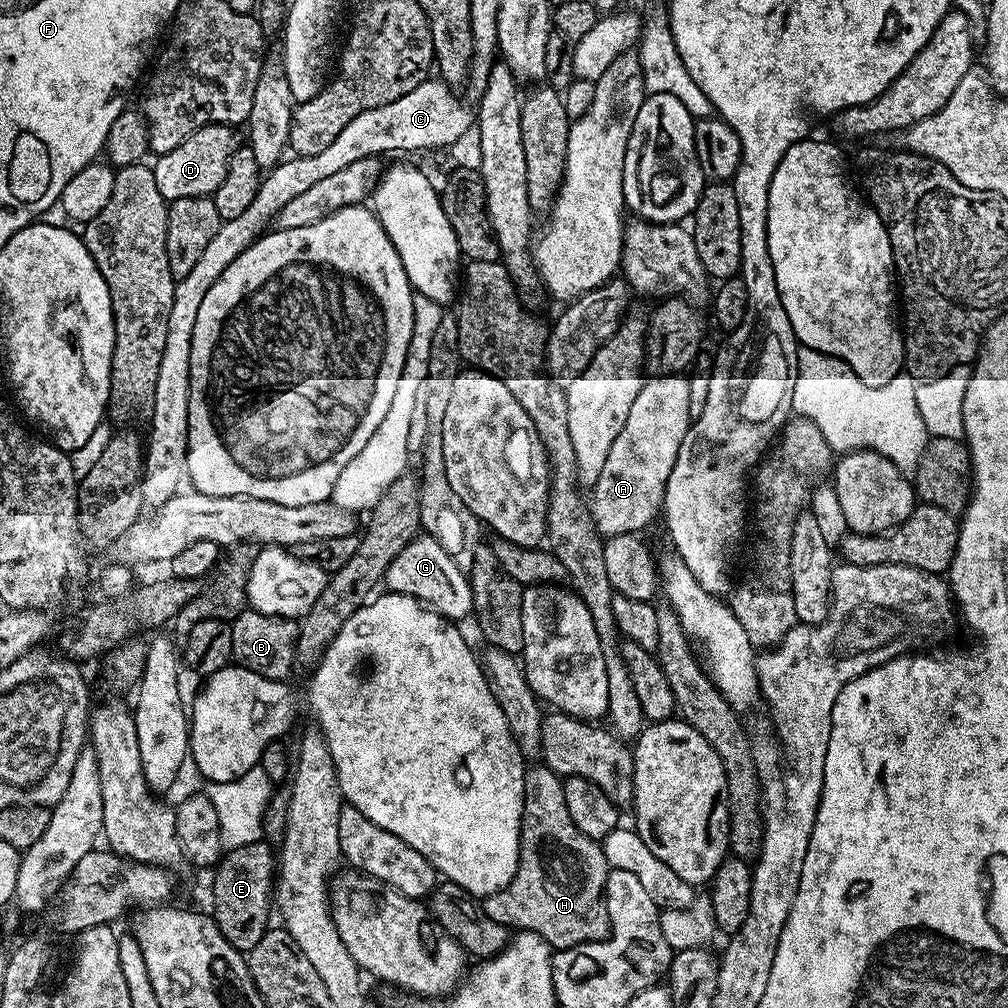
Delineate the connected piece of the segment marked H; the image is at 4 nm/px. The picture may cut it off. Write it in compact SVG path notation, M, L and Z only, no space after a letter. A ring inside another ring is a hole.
M543 766L529 767L524 774L518 870L506 888L486 897L490 918L509 929L536 932L554 950L607 941L612 932L604 901L609 871L603 845L582 834L570 818L561 776Z

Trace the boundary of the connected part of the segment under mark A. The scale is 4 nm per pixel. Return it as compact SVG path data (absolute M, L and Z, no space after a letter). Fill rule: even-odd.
M664 374L650 379L642 384L638 398L634 398L634 406L630 406L630 414L626 417L626 426L622 426L622 434L614 438L614 446L610 446L610 454L606 454L606 466L602 466L602 474L598 474L598 482L594 486L596 497L590 500L592 521L604 538L627 532L643 533L643 528L655 516L657 519L661 515L670 470L674 470L674 462L678 458L678 446L682 446L682 438L686 438L686 430L693 421L689 409L690 380L687 375Z

